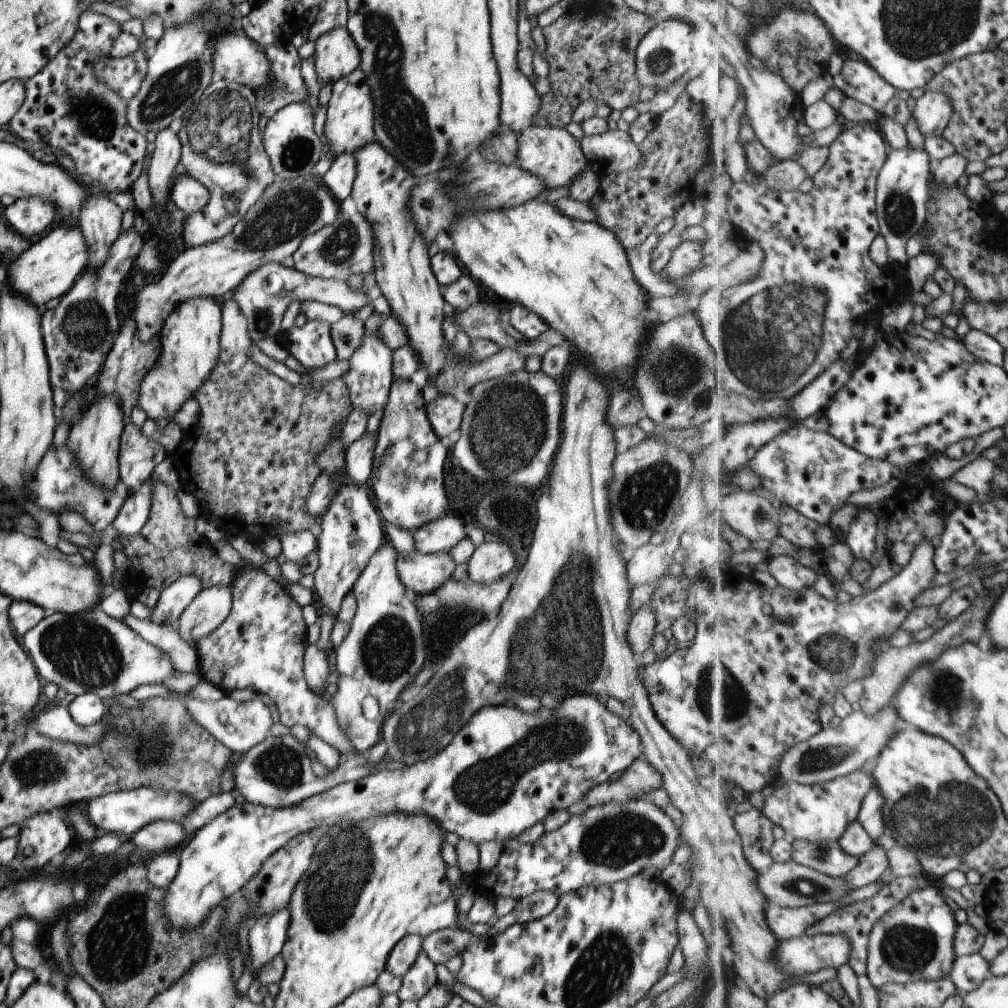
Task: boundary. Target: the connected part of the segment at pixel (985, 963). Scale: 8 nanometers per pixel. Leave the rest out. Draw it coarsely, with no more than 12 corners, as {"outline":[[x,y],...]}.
{"outline":[[977,953],[958,957],[950,978],[966,995],[981,988],[991,962]]}

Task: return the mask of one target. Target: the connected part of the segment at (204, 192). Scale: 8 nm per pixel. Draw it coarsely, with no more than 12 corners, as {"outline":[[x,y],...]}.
{"outline":[[184,172],[170,196],[186,215],[202,211],[211,198]]}

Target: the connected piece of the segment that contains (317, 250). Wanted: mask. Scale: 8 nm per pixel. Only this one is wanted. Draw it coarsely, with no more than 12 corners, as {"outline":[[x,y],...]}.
{"outline":[[350,197],[292,256],[310,277],[373,273],[373,227]]}

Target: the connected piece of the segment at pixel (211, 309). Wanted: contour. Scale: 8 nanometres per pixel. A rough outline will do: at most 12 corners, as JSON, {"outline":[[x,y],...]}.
{"outline":[[221,301],[170,312],[142,380],[148,419],[174,416],[217,366]]}

